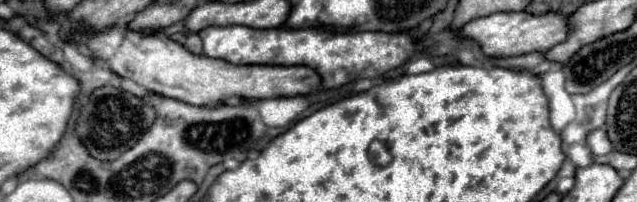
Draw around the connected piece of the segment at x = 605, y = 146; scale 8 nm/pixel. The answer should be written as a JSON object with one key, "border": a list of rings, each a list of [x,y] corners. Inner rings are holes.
{"border":[[[602,128],[592,130],[592,132],[588,134],[588,148],[592,150],[594,156],[610,154],[610,152],[614,150],[614,146],[610,144],[610,140],[608,140],[608,136],[606,136],[606,132],[604,132]]]}

